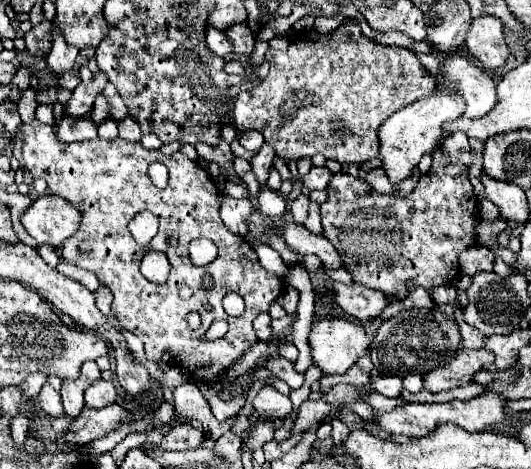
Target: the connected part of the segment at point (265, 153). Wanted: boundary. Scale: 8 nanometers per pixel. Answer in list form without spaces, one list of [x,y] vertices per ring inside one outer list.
[[[264,143],[260,147],[260,151],[258,151],[258,155],[252,159],[252,171],[254,171],[254,175],[256,175],[256,179],[258,179],[260,185],[264,185],[268,181],[268,169],[270,169],[274,157],[276,157],[274,147],[268,145],[268,143]]]

